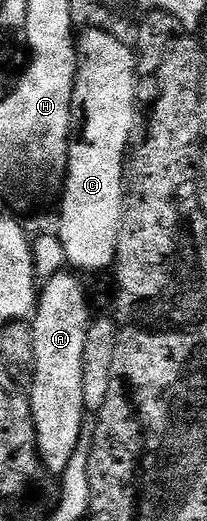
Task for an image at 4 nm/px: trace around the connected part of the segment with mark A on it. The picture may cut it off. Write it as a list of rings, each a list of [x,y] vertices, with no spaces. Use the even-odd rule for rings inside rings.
[[[67,272],[57,273],[47,285],[42,285],[31,324],[35,367],[31,372],[29,399],[39,457],[52,474],[62,474],[69,466],[77,450],[85,423],[83,416],[87,412],[82,393],[85,385],[83,359],[93,313],[87,305],[87,292],[79,281],[82,279]]]

